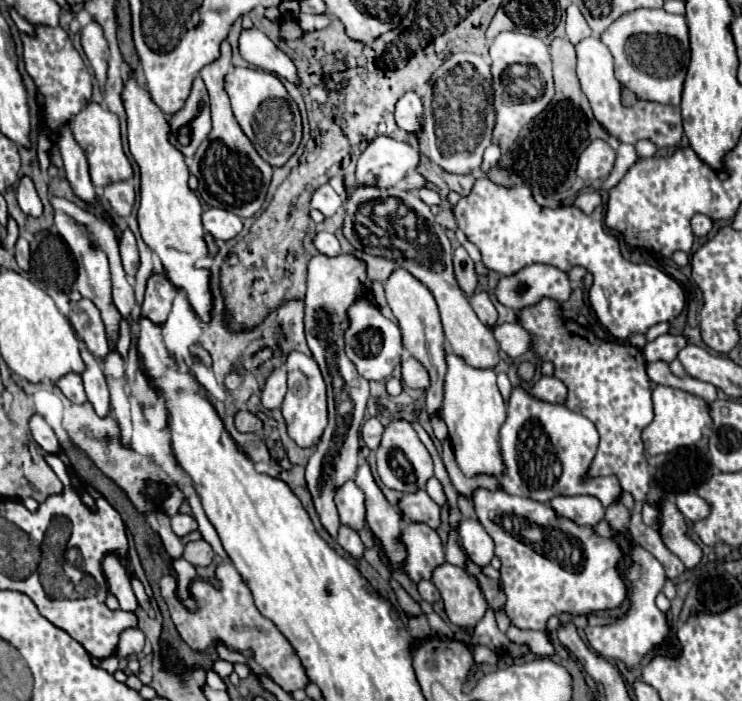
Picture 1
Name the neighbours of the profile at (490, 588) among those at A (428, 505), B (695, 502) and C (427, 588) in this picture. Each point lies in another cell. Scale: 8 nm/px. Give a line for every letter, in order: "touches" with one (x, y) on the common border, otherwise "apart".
A: apart
B: apart
C: apart

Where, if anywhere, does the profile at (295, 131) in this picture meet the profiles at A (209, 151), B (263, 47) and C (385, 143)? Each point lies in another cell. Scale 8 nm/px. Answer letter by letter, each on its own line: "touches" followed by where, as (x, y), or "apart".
A: touches (239, 124)
B: touches (265, 69)
C: apart

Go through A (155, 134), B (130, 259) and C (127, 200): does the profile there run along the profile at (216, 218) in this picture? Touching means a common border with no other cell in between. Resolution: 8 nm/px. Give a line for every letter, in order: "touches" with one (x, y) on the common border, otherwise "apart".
A: touches (202, 223)
B: apart
C: apart

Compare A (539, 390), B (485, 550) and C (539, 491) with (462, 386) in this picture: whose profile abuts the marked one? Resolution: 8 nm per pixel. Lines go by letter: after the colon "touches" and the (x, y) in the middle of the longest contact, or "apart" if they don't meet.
A: apart
B: apart
C: touches (498, 441)

